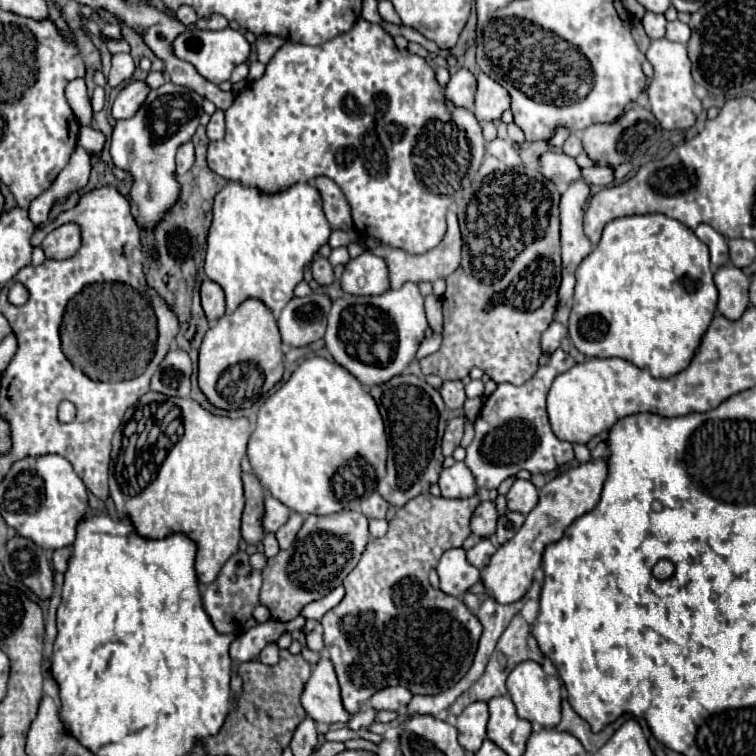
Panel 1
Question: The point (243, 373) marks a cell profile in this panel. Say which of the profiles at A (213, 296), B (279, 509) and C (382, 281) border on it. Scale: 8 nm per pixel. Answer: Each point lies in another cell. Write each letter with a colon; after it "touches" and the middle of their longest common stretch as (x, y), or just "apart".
A: touches (219, 317)
B: apart
C: apart

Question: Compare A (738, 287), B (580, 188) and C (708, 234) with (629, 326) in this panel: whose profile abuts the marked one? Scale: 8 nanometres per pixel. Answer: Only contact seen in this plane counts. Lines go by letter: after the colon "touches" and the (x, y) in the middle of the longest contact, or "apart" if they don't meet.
A: touches (716, 289)
B: touches (575, 271)
C: touches (707, 248)

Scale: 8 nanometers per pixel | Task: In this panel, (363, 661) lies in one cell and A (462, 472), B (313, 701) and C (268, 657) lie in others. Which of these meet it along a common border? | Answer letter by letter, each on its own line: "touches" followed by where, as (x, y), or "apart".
A: touches (458, 497)
B: touches (338, 684)
C: apart

